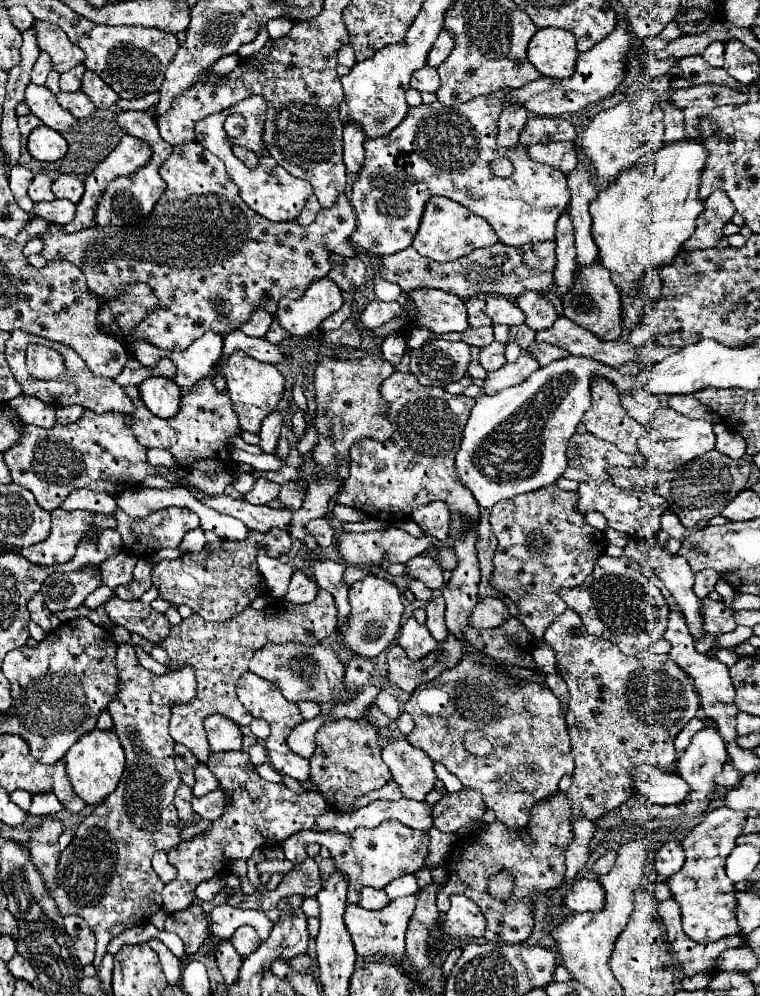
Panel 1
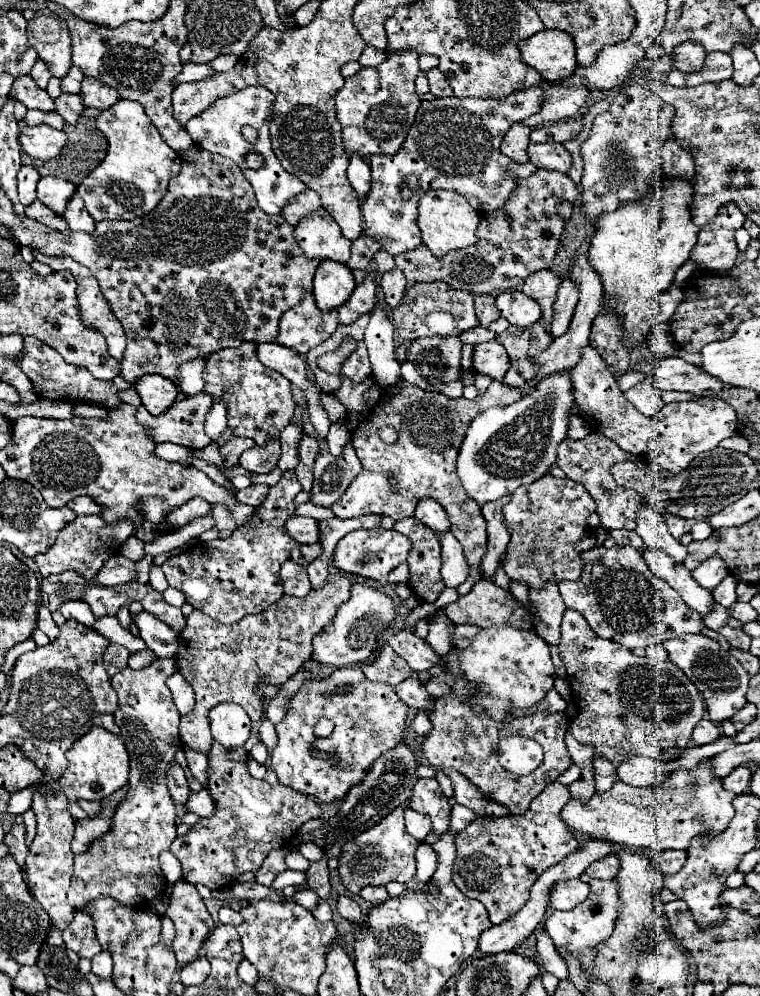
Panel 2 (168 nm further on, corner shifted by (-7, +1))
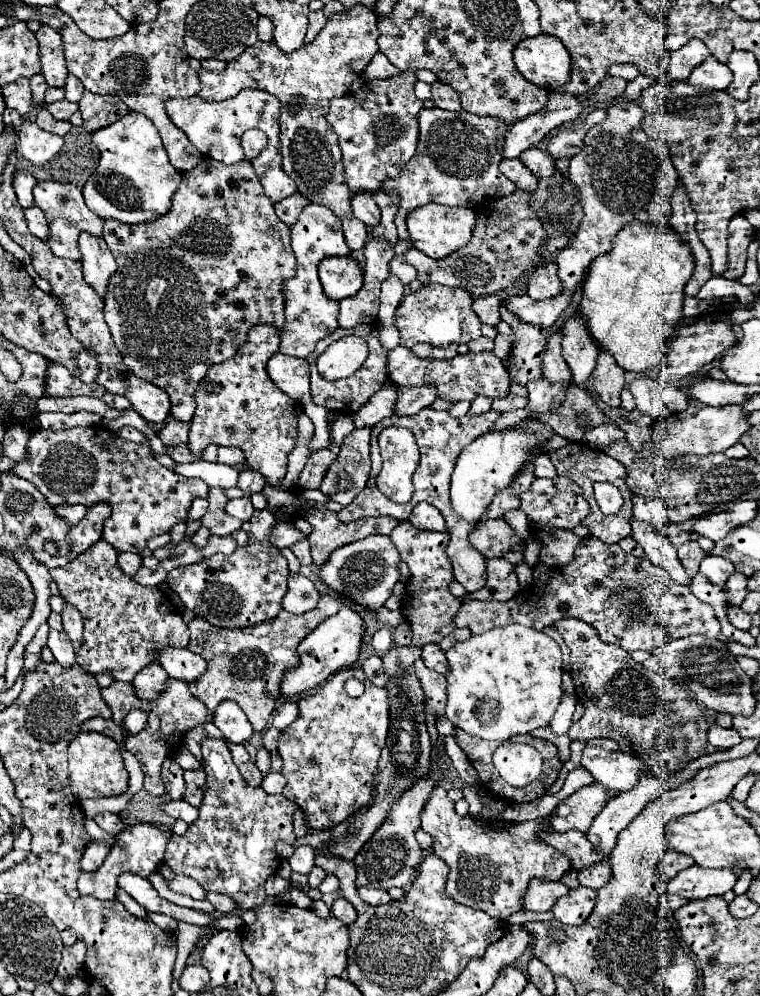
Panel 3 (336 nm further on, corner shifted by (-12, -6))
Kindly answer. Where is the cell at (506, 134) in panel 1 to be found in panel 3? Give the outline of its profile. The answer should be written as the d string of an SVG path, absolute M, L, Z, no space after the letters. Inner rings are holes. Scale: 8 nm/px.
M519 158L513 160L501 160L499 164L501 174L505 174L521 192L533 192L537 188L537 176L533 176L521 162Z

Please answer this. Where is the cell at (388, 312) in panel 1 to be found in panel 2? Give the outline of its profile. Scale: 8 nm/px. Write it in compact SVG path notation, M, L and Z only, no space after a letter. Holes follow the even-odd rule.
M394 269L394 271L382 275L380 287L382 287L382 293L384 293L384 301L388 303L390 309L394 309L394 307L400 305L400 299L404 297L406 279L404 279L404 275L398 269Z

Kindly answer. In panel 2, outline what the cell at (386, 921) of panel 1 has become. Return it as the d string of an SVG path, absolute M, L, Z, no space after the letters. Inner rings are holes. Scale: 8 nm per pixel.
M338 897L338 913L354 925L362 925L366 921L366 915L362 913L360 905L350 897Z

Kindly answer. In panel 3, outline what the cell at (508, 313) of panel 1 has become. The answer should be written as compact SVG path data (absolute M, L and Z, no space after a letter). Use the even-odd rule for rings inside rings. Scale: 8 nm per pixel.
M617 102L607 108L605 122L593 126L583 140L583 148L569 162L567 176L581 194L583 218L575 236L557 254L557 274L561 276L563 290L557 298L533 300L525 296L511 296L505 304L523 322L549 328L557 322L559 314L569 306L577 284L583 280L589 264L611 250L611 242L617 232L633 220L653 224L657 228L669 226L671 196L677 188L677 172L671 162L669 148L655 138L649 138L641 130L645 110L637 102Z

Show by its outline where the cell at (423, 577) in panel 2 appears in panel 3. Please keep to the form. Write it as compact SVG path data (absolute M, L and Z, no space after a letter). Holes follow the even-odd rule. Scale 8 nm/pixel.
M407 520L401 522L393 534L389 534L393 546L397 548L403 562L407 562L411 570L411 578L405 584L405 596L401 600L401 612L409 622L411 644L425 646L431 642L441 642L455 630L455 614L461 608L461 600L449 592L449 584L453 582L453 568L445 554L449 534L447 532L427 532L413 528Z

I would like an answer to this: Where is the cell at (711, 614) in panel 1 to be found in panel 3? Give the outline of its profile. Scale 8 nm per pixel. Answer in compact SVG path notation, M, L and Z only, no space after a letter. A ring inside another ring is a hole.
M631 518L631 526L633 526L631 536L645 550L647 560L651 560L653 564L667 570L675 582L689 584L689 576L685 574L681 562L677 560L675 548L671 546L669 538L657 534L657 530L653 530L651 526L645 526L643 522L637 522L635 518Z

